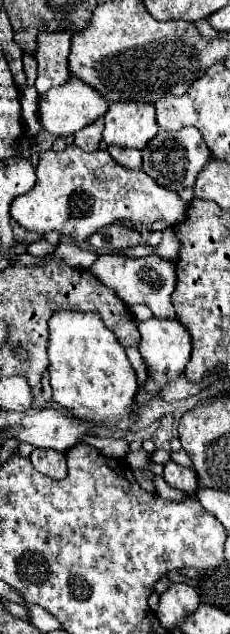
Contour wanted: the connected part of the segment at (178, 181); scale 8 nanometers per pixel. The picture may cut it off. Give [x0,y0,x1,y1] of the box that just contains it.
[142,128,210,192]

